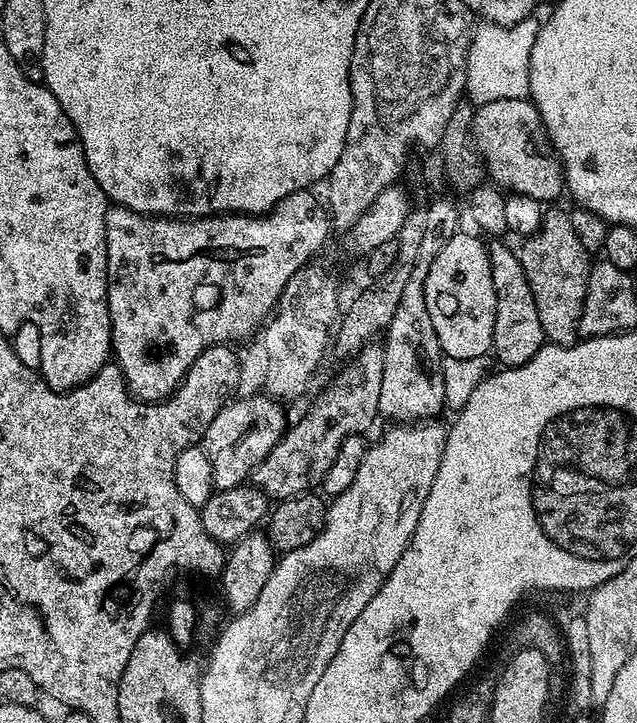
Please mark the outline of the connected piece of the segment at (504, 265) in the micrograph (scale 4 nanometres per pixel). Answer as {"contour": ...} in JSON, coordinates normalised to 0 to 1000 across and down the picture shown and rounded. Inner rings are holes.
{"contour":[[[785,329],[774,331],[765,339],[766,361],[776,385],[776,407],[779,408],[779,433],[776,434],[776,467],[772,487],[786,499],[786,505],[812,509],[845,484],[857,472],[851,445],[845,445],[845,423],[838,423],[838,407],[832,407],[832,390],[826,390],[826,373],[819,373],[819,362],[808,342],[802,343]]]}

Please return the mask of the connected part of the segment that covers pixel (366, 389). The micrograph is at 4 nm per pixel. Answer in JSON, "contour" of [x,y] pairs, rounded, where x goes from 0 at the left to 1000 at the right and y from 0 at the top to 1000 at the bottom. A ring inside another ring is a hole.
{"contour":[[[586,473],[571,477],[557,492],[545,499],[546,503],[515,531],[515,538],[490,559],[490,566],[479,573],[477,581],[454,591],[440,604],[436,617],[418,628],[414,638],[396,651],[394,668],[407,675],[429,693],[454,692],[457,686],[474,686],[501,676],[512,661],[512,650],[531,633],[531,617],[543,611],[543,606],[576,599],[582,589],[597,575],[597,552],[600,550],[600,501],[603,484],[595,474]]]}

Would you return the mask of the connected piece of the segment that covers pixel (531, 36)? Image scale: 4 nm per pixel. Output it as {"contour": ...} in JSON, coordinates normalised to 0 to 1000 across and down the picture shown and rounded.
{"contour":[[[830,25],[801,36],[749,32],[735,58],[728,120],[743,145],[782,141],[782,136],[824,136],[832,119],[832,69],[848,46],[849,29]]]}

